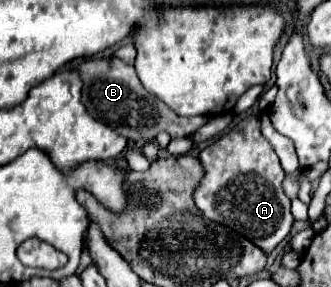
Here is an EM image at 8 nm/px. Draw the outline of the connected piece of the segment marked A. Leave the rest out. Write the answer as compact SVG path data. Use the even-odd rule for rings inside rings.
M245 117L243 125L233 127L225 137L201 151L205 177L195 191L195 203L207 219L219 221L271 253L291 231L291 201L283 191L285 171L273 145L261 135L261 121Z

